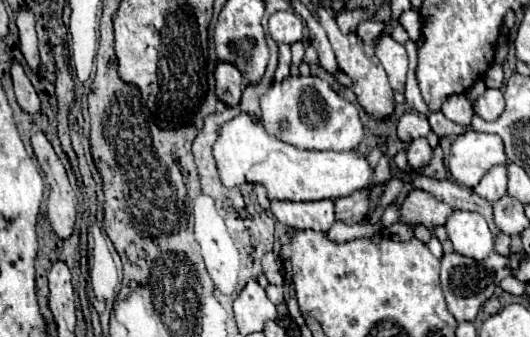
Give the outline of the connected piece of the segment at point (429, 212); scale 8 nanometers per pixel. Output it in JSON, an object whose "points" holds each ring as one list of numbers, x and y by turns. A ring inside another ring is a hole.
{"points":[[412,190,404,204,400,206,400,220,404,224,410,224,410,226,416,226,416,224,424,224,426,228,436,228,440,224,446,224,446,220,450,218,454,210,434,198,430,192,424,192,424,190]]}

